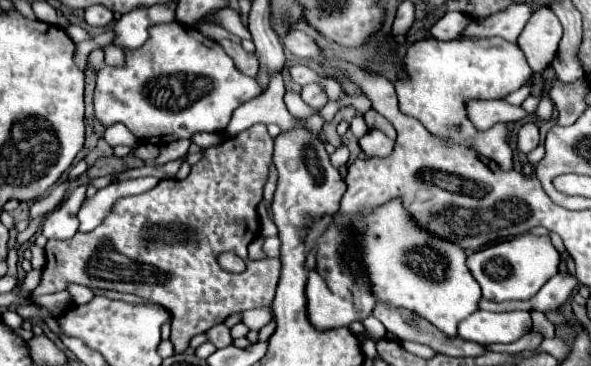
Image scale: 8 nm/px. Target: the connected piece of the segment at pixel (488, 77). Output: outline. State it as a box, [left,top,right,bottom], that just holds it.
[395,37,533,169]

